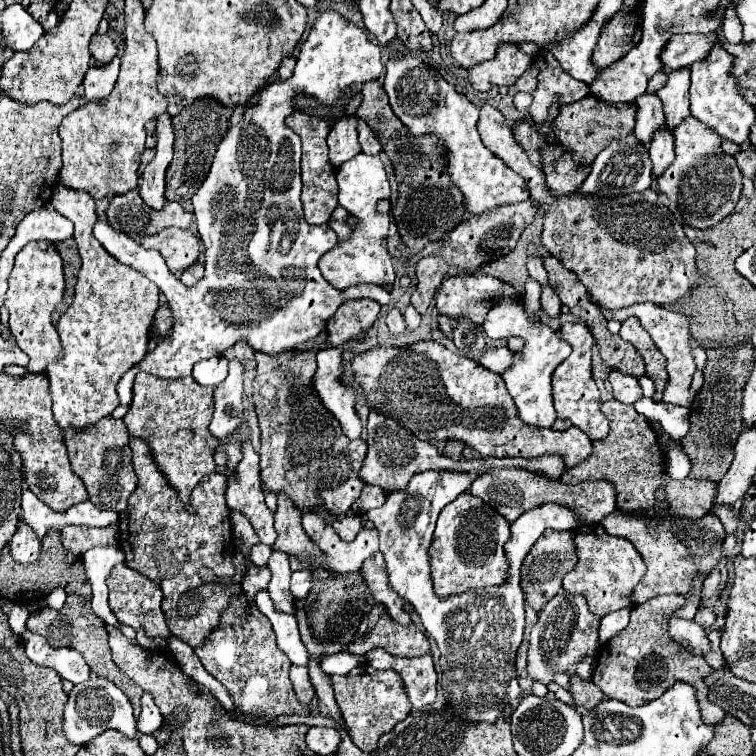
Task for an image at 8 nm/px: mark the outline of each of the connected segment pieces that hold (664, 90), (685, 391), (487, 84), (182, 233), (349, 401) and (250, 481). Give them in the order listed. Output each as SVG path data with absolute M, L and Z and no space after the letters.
M689 69L669 71L667 83L657 91L657 97L663 101L667 127L675 129L689 115Z
M591 295L589 301L595 303L601 313L605 315L607 321L621 321L621 319L629 319L629 317L637 317L641 321L641 325L645 327L645 331L651 335L653 343L657 345L657 349L667 357L667 373L669 373L669 383L665 387L665 395L663 401L671 403L671 405L679 405L679 407L691 407L691 393L689 393L689 385L691 385L691 375L695 373L695 361L691 355L691 343L689 343L689 319L681 313L673 313L667 311L655 303L639 303L633 307L625 307L625 309L617 309L617 311L609 311L605 307L601 307Z
M503 43L497 47L495 59L475 65L469 71L469 83L475 91L489 91L493 87L513 85L521 73L529 67L531 57L525 55L517 45Z
M169 227L157 235L143 237L143 247L159 251L171 273L181 273L191 267L201 255L201 239L191 229Z
M331 347L331 349L323 349L317 353L317 371L313 377L313 387L317 391L317 395L321 397L323 405L339 419L341 427L343 427L343 433L349 437L349 439L359 439L361 437L361 419L355 411L355 399L357 399L357 393L348 384L341 381L343 379L343 347Z
M247 441L243 443L243 459L235 467L235 475L225 467L217 469L229 479L227 505L233 511L241 511L253 525L257 537L265 545L273 545L277 531L273 527L273 513L265 505L263 491L259 485L259 453Z

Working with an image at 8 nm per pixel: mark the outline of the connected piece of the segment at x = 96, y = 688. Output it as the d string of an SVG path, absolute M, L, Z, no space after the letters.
M91 675L89 681L73 687L69 701L67 701L67 707L65 707L63 731L71 743L85 745L93 737L97 737L99 733L103 733L107 729L117 729L117 731L125 733L127 737L139 737L129 697L109 679L99 677L99 675Z

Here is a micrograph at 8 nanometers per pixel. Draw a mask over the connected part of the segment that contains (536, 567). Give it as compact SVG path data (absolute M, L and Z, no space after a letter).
M545 531L527 553L521 565L521 589L525 591L527 605L541 611L545 603L561 591L561 581L571 567L577 565L577 549L573 547L573 531Z

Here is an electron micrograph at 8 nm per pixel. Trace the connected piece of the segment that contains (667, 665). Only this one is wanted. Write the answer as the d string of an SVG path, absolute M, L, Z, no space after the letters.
M659 595L647 603L635 605L631 611L629 625L617 633L609 643L601 645L597 667L593 671L593 683L611 699L623 701L627 705L645 705L661 697L673 683L683 681L693 685L697 691L697 701L701 707L701 719L707 725L717 725L725 717L725 711L707 699L707 685L703 681L709 675L709 665L703 657L691 655L681 643L675 643L667 631L667 623L675 609L685 603L685 595Z

